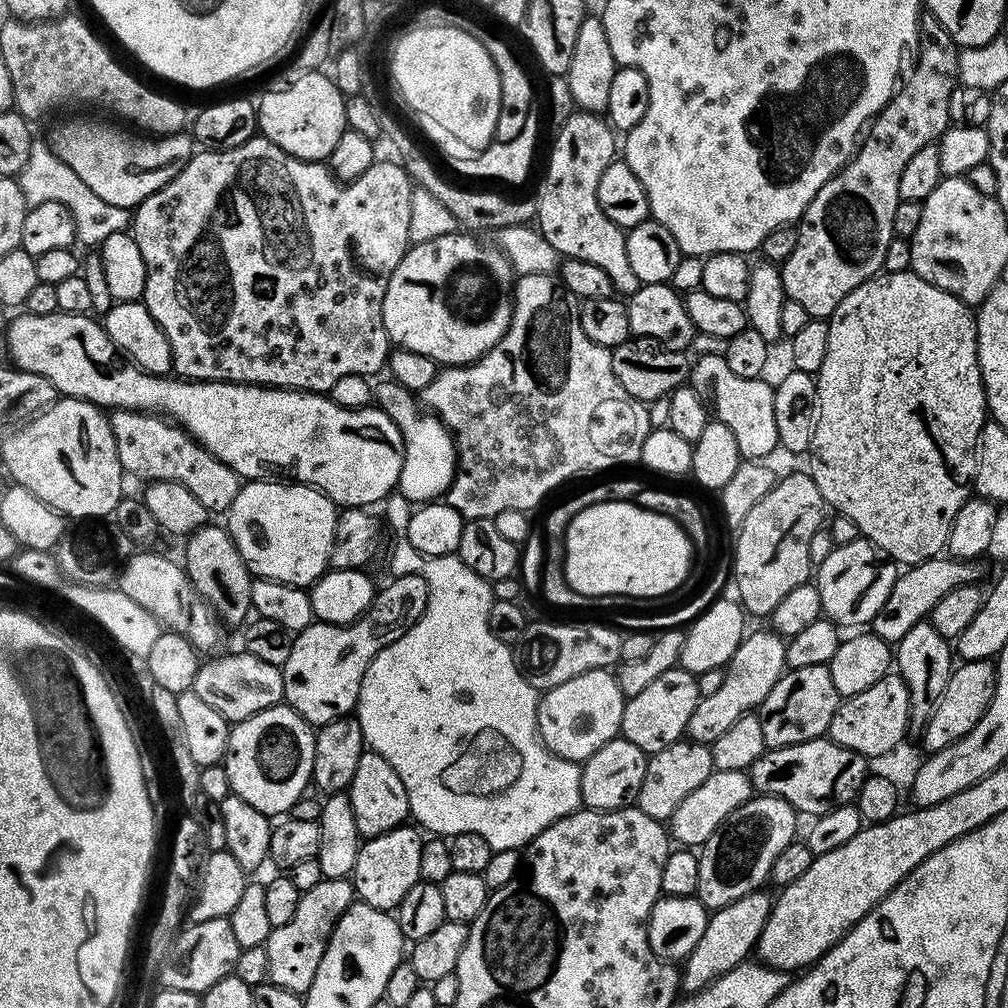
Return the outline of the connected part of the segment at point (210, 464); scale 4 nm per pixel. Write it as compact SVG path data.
M116 410L108 416L108 421L114 434L114 446L118 446L118 462L129 477L137 476L143 482L178 482L178 486L186 486L212 514L227 513L234 498L238 498L242 477L230 470L226 462L214 458L210 450L197 444L191 434L171 419L150 412Z

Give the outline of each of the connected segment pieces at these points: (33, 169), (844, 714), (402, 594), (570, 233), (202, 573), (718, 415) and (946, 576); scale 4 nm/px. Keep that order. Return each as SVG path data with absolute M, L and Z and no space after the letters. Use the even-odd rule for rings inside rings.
M33 143L27 169L23 173L19 185L20 189L24 191L25 201L32 204L40 204L43 200L62 202L62 206L66 206L66 210L70 210L70 214L74 218L76 239L81 245L84 243L98 246L103 240L110 238L110 234L125 231L129 227L129 209L114 206L102 198L98 198L98 194L94 194L94 190L90 190L90 186L86 186L86 182L82 182L82 178L78 178L78 174L74 174L74 170L70 170L70 166L66 166L66 162L60 160L60 157L52 151L47 143Z
M890 670L874 686L862 690L862 694L845 696L834 710L834 718L830 718L826 736L846 750L873 758L892 752L910 732L910 694L903 678Z
M409 572L393 575L391 579L392 581L385 588L381 587L377 591L367 612L363 616L359 616L353 624L314 622L293 635L290 658L286 658L282 669L284 673L284 700L287 707L293 708L309 726L329 724L337 720L339 716L355 713L362 678L366 674L366 666L370 666L373 658L386 645L402 638L402 634L406 634L406 630L413 628L422 618L428 601L426 578L422 578L418 572Z
M576 110L554 137L548 169L538 191L535 223L557 254L569 260L591 262L606 270L613 289L621 297L630 297L640 289L641 283L626 255L625 229L610 222L610 218L602 214L602 206L598 206L598 181L602 178L602 170L618 156L617 133L603 115Z
M209 522L187 537L185 544L188 545L184 548L182 567L196 587L197 594L225 625L243 625L252 612L250 586L254 577L248 571L248 564L242 558L238 546L234 546L227 527L220 525L219 528L215 522Z
M704 352L699 359L693 361L692 370L689 373L691 387L715 419L720 420L724 425L728 425L733 431L735 440L739 444L739 452L743 459L747 461L757 461L767 459L768 454L779 447L777 438L777 422L774 421L774 392L773 385L766 382L767 379L744 379L738 374L732 373L727 365L724 356L718 352Z
M941 554L934 560L905 567L897 575L894 590L890 590L882 610L874 614L870 631L878 638L895 646L915 624L923 624L929 619L938 598L943 598L944 595L950 594L950 590L963 584L977 583L981 579L978 565L976 560L958 560Z

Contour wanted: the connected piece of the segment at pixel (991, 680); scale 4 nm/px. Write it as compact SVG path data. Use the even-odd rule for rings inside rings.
M966 660L957 663L946 682L946 690L942 690L928 723L922 729L925 753L931 754L942 750L970 734L970 730L978 726L982 714L986 714L994 698L995 689L996 665L992 660Z

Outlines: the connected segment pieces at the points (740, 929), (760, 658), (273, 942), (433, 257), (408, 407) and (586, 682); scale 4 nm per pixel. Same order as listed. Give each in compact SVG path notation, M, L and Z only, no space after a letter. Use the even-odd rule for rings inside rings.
M757 890L715 909L708 917L701 940L682 961L681 989L688 994L700 992L722 978L722 974L734 970L734 966L745 963L753 955L758 938L772 913L773 903L771 895L768 897L764 890Z
M749 631L745 635L738 650L734 650L728 660L722 687L714 694L701 696L694 714L690 714L687 739L710 746L718 738L722 738L722 734L726 734L726 730L730 730L730 726L734 726L738 718L755 713L766 694L774 690L786 671L786 644L775 631L767 631Z
M325 878L314 886L314 890L306 890L298 902L298 911L286 926L278 926L268 935L266 955L270 958L268 980L279 988L291 992L306 994L314 982L314 974L318 974L318 962L322 962L322 954L332 936L338 918L342 918L351 904L354 903L354 889L351 879Z
M457 230L446 234L442 238L434 238L421 244L412 244L409 247L407 254L402 258L402 262L398 262L394 274L390 274L390 282L386 286L386 298L382 302L382 318L388 331L388 339L396 348L414 350L414 354L426 354L426 358L430 358L437 366L473 364L474 361L483 358L500 341L502 334L506 334L506 330L510 326L510 318L512 317L512 293L514 291L512 263L504 257L503 252L499 248L491 243L488 243L489 245L483 244L480 240L483 239Z
M395 390L389 396L379 397L378 407L381 408L391 420L396 423L398 430L402 434L402 442L404 443L404 461L402 462L402 470L400 471L400 483L398 492L401 492L408 500L418 500L416 502L439 501L441 497L447 493L449 486L452 485L452 476L446 474L440 480L440 476L436 472L432 472L435 464L440 464L445 460L448 466L456 463L456 442L452 438L452 433L448 427L442 423L437 416L433 416L431 412L425 410L418 403L417 397L407 390ZM411 424L416 428L436 428L436 432L440 435L440 440L432 440L432 436L428 432L420 432L415 436L412 433Z
M607 668L586 670L562 686L547 689L536 706L536 723L540 726L540 740L554 754L564 760L583 762L606 742L620 736L625 697L615 675Z

